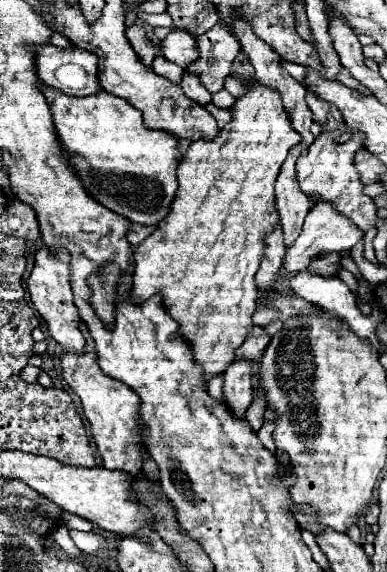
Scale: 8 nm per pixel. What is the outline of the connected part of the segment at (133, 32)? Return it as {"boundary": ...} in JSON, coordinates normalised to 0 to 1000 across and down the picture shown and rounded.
{"boundary":[[[341,44],[341,47],[326,51],[326,65],[331,65],[336,79],[346,82],[351,96],[362,100],[362,107],[372,107],[372,114],[393,114],[393,103],[403,100],[403,89],[398,89],[398,79],[382,68],[377,54],[362,44]]]}

